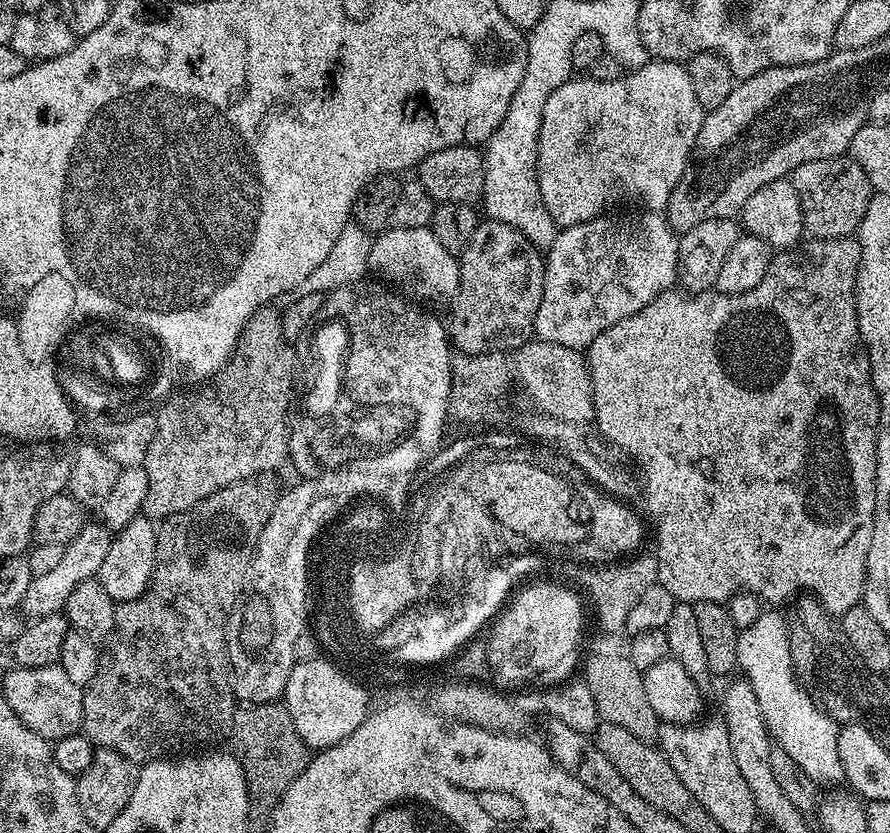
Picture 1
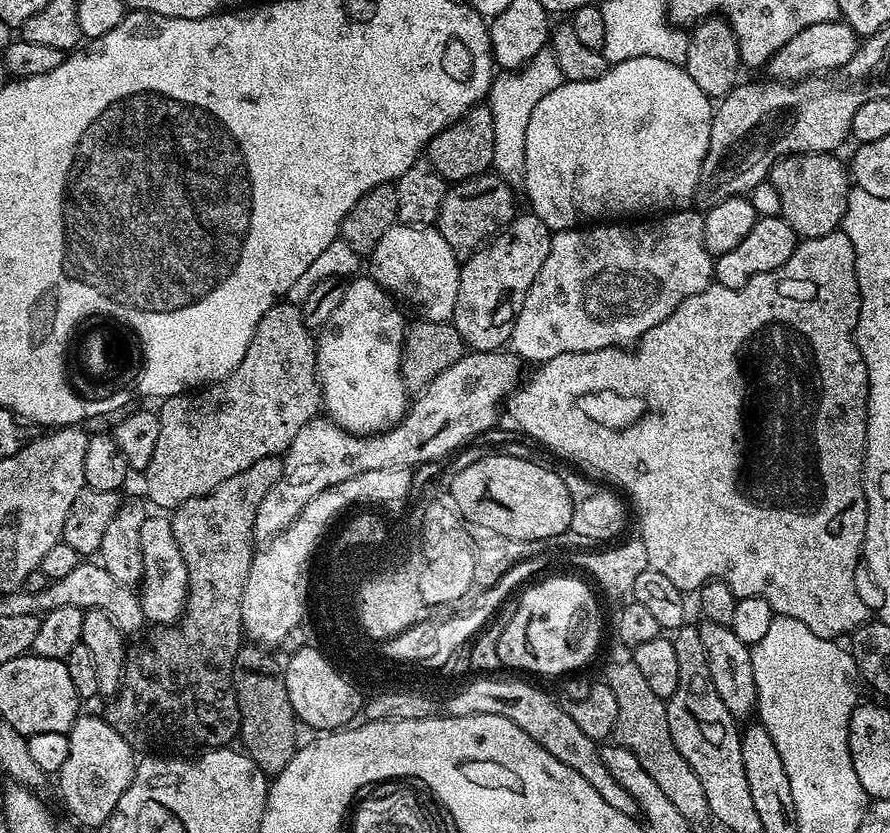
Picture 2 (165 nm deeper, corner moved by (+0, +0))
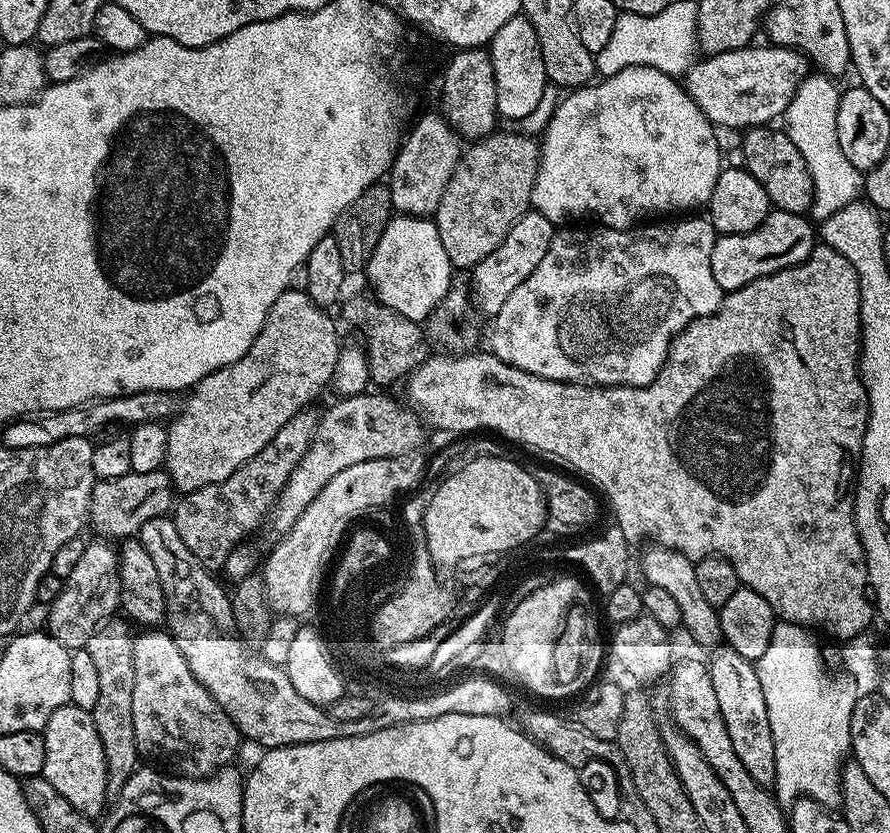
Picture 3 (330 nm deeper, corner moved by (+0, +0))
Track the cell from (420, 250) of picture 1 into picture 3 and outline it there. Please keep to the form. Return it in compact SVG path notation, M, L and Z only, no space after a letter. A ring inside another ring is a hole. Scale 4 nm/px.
M399 214L393 215L382 238L378 238L366 269L366 277L376 291L375 299L417 322L427 321L438 302L453 288L452 275L454 269L450 258L446 258L442 238L438 238L435 219Z

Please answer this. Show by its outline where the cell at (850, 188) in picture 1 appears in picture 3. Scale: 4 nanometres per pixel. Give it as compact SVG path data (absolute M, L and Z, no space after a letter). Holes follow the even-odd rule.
M761 126L747 129L744 136L743 167L748 169L758 182L762 182L762 190L766 190L768 203L773 209L782 212L807 213L812 206L812 179L806 166L806 158L798 154L798 146L794 146L787 131L776 129L776 126Z

